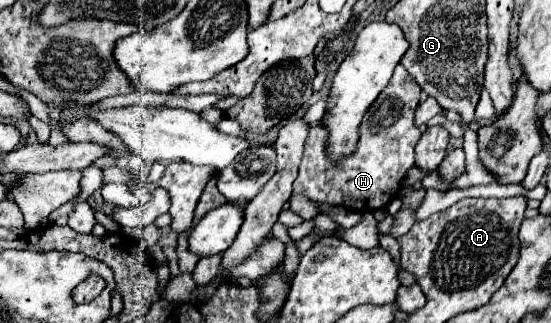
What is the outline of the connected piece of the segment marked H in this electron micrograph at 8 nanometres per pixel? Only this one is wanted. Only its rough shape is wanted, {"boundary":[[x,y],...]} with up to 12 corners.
{"boundary":[[397,65],[337,165],[311,127],[293,183],[317,203],[379,209],[415,165],[421,87]]}

